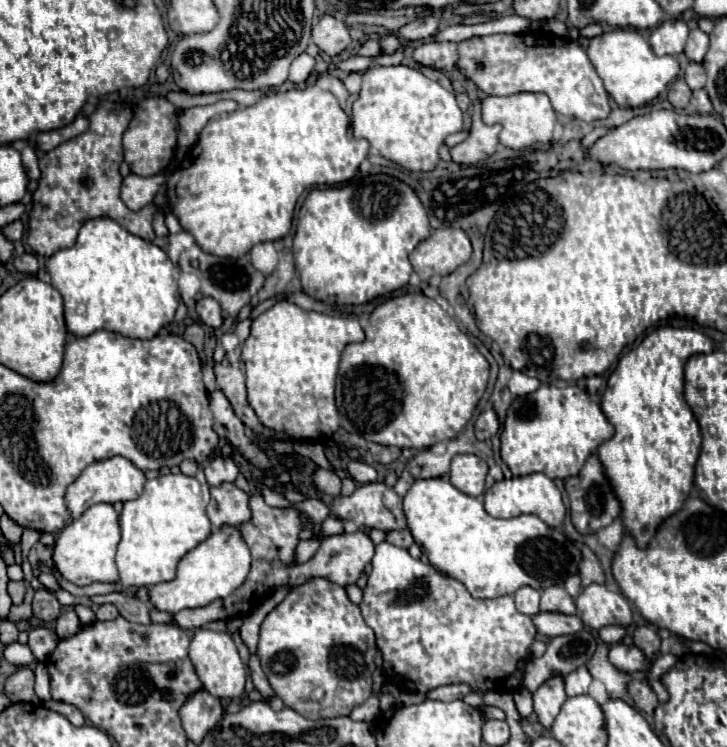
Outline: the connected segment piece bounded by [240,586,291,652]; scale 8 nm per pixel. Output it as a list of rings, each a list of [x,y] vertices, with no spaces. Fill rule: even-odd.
[[[288,586],[276,589],[270,597],[268,597],[252,614],[248,614],[244,618],[244,624],[240,628],[240,636],[246,642],[248,650],[254,652],[256,644],[258,644],[258,632],[260,632],[260,624],[264,620],[264,616],[271,612],[277,604],[282,602],[286,594],[291,590]]]

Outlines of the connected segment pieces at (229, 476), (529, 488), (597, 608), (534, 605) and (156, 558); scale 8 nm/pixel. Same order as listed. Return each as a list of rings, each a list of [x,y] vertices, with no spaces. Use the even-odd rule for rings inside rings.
[[[216,456],[204,466],[208,486],[220,486],[224,482],[234,482],[238,476],[238,466],[228,456]]]
[[[528,474],[522,478],[510,478],[510,480],[496,482],[492,488],[484,492],[484,508],[494,518],[516,518],[522,514],[534,514],[546,524],[552,524],[552,528],[560,526],[566,516],[562,494],[546,474]]]
[[[590,584],[576,598],[578,616],[586,626],[600,630],[608,624],[628,626],[632,622],[632,608],[620,592],[610,592],[606,586]]]
[[[520,588],[514,594],[514,602],[516,602],[516,608],[526,616],[536,616],[540,612],[540,608],[538,608],[540,592],[534,588]]]
[[[180,472],[146,480],[142,494],[136,500],[124,502],[118,522],[122,540],[118,544],[116,564],[122,588],[154,586],[174,580],[180,558],[212,534],[200,482]]]

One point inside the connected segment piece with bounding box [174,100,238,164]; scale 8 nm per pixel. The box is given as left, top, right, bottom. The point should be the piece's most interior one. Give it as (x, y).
(191, 121)

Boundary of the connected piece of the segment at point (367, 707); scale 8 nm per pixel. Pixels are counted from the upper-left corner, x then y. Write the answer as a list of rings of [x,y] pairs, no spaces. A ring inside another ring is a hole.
[[[370,696],[362,706],[356,706],[350,714],[352,720],[360,720],[360,722],[372,722],[376,716],[380,714],[380,706],[378,706],[378,696]]]

